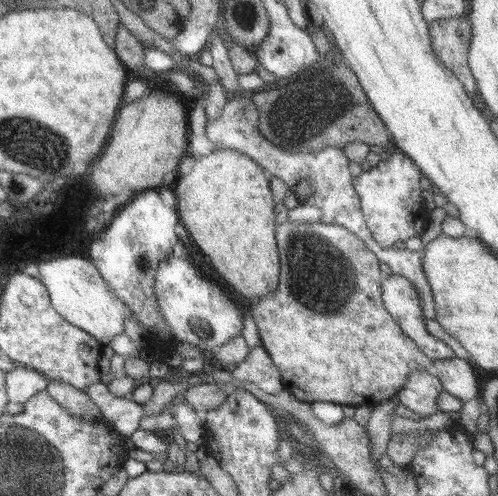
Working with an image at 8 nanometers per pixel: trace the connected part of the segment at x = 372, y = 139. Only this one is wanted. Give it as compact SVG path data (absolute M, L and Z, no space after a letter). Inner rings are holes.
M334 62L326 68L308 68L306 80L296 80L286 86L264 92L249 94L258 109L258 129L274 145L293 153L314 153L326 147L342 149L349 143L363 143L385 148L390 144L391 135L384 121L378 116L368 96L364 94L355 72L344 64Z

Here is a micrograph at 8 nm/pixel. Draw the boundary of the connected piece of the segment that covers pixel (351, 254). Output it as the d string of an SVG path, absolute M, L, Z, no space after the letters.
M280 221L276 226L275 239L277 240L280 253L280 282L276 291L260 298L257 303L252 304L252 317L256 321L259 329L259 336L262 347L268 351L273 364L280 370L282 382L285 390L288 390L297 400L308 402L314 407L323 404L350 405L352 407L368 406L376 407L384 400L390 400L404 387L408 376L412 372L424 370L428 373L436 374L435 361L425 356L414 340L411 340L406 333L402 331L400 325L394 321L394 317L388 313L382 302L381 281L386 277L380 268L381 262L378 257L370 251L366 243L352 232L346 230L344 226L338 224L324 224L324 222L289 222Z

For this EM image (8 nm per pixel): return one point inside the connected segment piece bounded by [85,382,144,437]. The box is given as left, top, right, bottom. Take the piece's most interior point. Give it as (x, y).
(124, 415)

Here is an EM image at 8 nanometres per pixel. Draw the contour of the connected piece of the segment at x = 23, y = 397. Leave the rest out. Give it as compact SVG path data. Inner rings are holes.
M17 366L6 373L6 390L10 403L28 403L36 394L46 391L50 380L33 369Z

